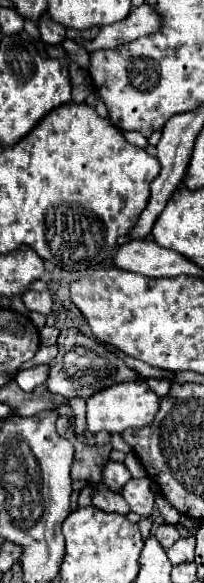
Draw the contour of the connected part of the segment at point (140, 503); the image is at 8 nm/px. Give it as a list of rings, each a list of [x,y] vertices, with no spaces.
[[[145,476],[145,478],[133,478],[121,488],[119,494],[125,498],[131,512],[139,516],[151,516],[155,494],[151,492],[149,486],[151,486],[151,480]]]

